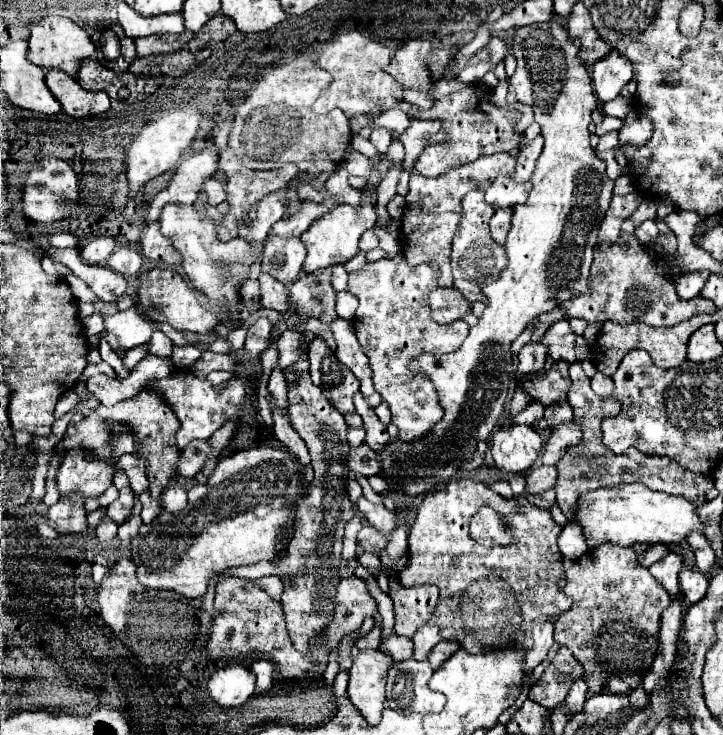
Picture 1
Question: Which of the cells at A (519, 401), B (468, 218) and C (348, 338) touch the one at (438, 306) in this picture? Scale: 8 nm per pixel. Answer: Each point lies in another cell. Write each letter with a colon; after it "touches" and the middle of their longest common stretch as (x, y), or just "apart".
A: apart
B: touches (462, 294)
C: apart

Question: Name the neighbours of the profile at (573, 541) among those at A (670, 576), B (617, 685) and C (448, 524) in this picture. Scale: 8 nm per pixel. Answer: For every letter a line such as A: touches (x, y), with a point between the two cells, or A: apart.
A: apart
B: touches (580, 555)
C: touches (557, 543)

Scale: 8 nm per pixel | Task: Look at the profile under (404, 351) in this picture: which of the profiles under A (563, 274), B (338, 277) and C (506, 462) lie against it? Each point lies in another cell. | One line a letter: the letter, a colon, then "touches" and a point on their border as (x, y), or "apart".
A: touches (434, 354)
B: touches (347, 283)
C: apart

